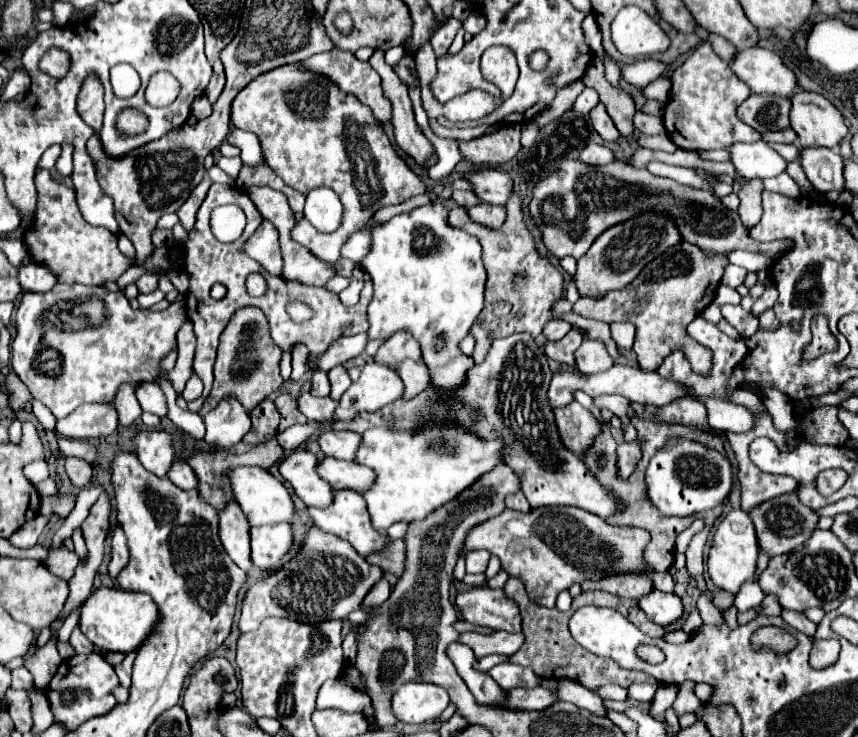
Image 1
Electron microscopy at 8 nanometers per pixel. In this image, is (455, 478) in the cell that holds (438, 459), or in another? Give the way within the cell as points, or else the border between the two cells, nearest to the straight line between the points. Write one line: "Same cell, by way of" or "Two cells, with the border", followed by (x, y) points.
Same cell, by way of (446, 469)

